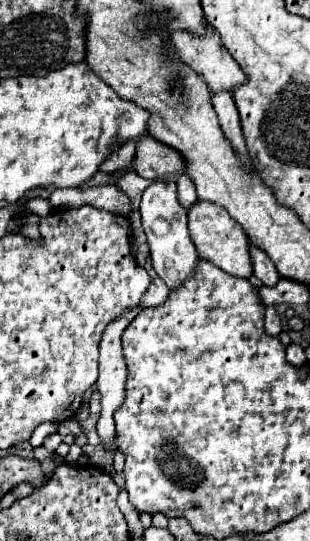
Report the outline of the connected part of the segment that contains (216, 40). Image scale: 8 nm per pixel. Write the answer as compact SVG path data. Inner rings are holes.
M209 28L209 34L205 38L193 38L193 34L173 34L173 44L177 46L177 54L181 62L185 62L189 68L193 68L207 84L209 92L233 92L237 86L247 82L247 74L239 68L239 64L233 60L233 56L225 50L221 38L213 28Z

